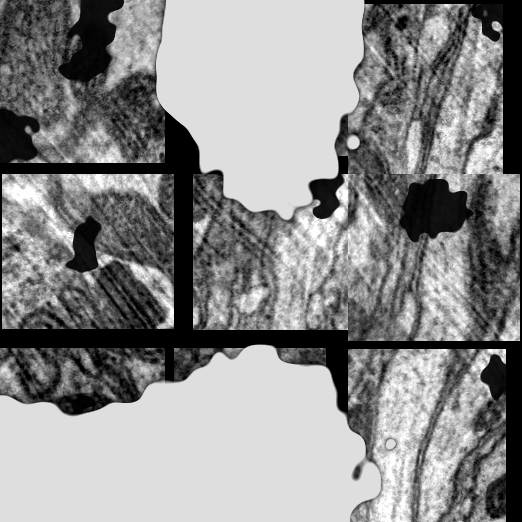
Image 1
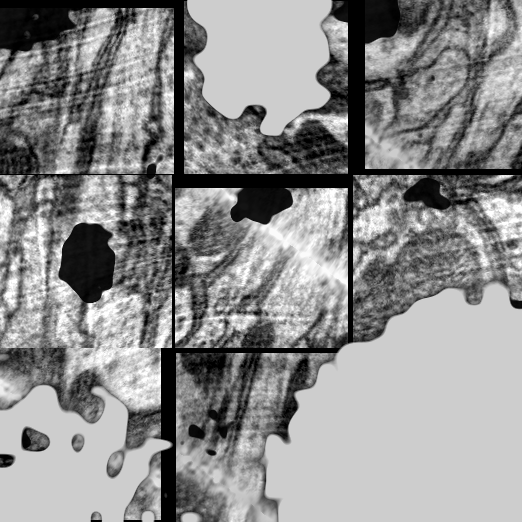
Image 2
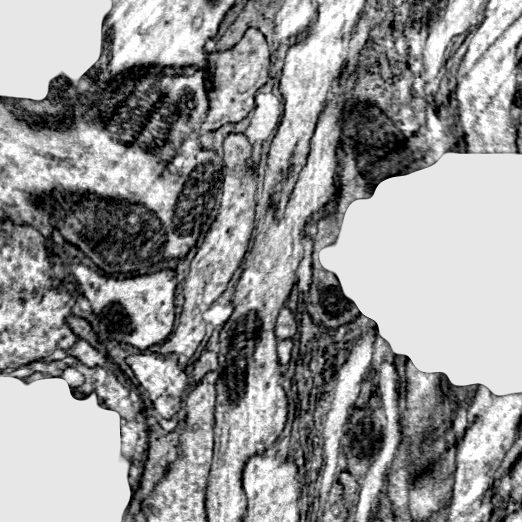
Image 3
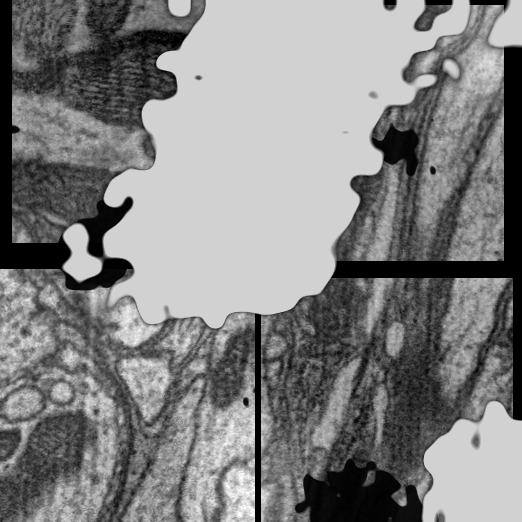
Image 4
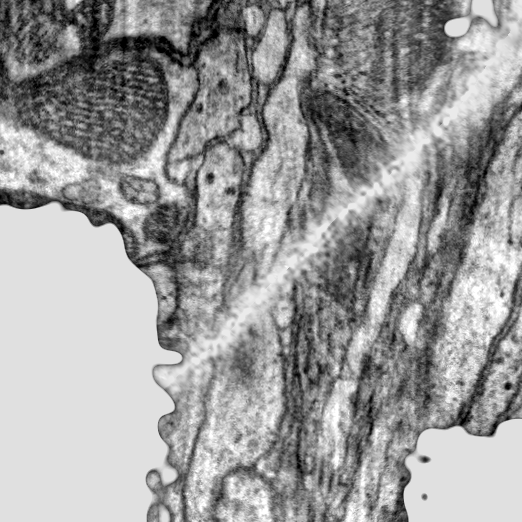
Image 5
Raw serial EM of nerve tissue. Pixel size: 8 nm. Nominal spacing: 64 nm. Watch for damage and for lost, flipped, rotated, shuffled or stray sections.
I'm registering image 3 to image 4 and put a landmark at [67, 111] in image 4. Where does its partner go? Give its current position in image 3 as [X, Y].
[80, 132]

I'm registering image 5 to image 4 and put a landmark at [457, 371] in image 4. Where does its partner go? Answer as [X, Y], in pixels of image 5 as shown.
[471, 359]

